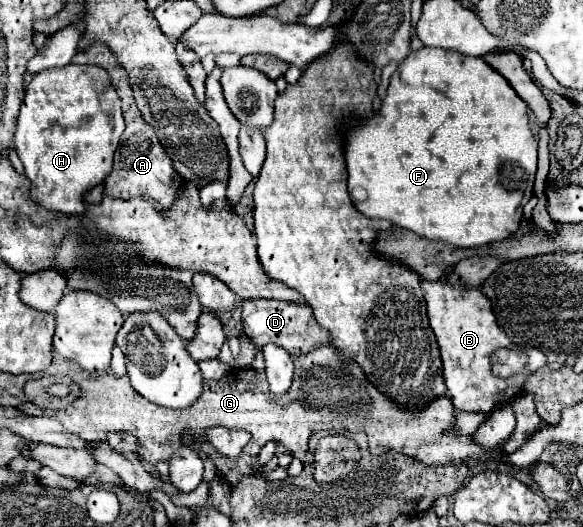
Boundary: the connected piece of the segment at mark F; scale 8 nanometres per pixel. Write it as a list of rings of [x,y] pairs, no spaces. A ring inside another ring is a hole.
[[[422,47],[420,51],[408,53],[406,59],[398,65],[398,69],[392,73],[388,95],[382,101],[380,113],[376,113],[374,117],[370,117],[366,121],[356,119],[346,127],[346,147],[344,149],[346,149],[346,163],[348,163],[348,193],[352,197],[354,207],[362,215],[372,217],[372,219],[388,219],[394,225],[414,231],[432,241],[446,241],[456,247],[478,247],[478,245],[502,241],[508,235],[518,231],[520,221],[522,221],[524,203],[532,197],[534,177],[536,177],[536,155],[538,155],[538,137],[536,135],[538,135],[536,123],[534,123],[534,119],[530,123],[528,105],[524,105],[524,101],[514,93],[510,83],[500,73],[494,73],[494,69],[490,69],[490,65],[484,59],[450,53],[450,51],[436,49],[436,47]],[[360,189],[364,189],[364,193],[366,193],[364,201],[360,201],[360,197],[356,193]]]

